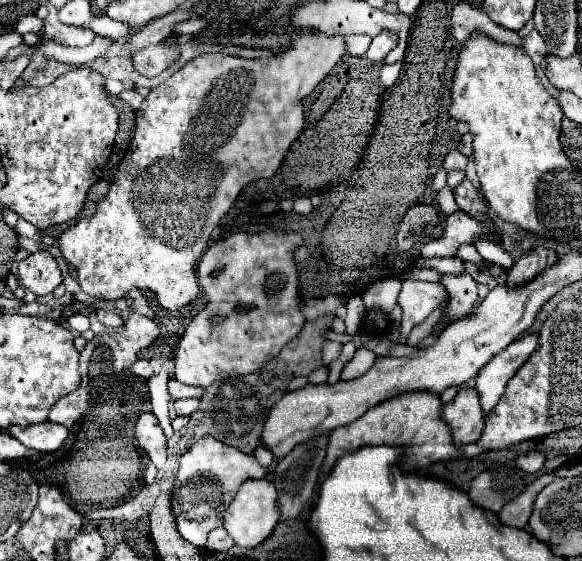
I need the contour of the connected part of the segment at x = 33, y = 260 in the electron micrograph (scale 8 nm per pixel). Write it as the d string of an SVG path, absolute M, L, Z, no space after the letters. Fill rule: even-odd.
M36 251L18 265L18 279L36 295L48 295L62 283L62 273L56 259L46 251Z

